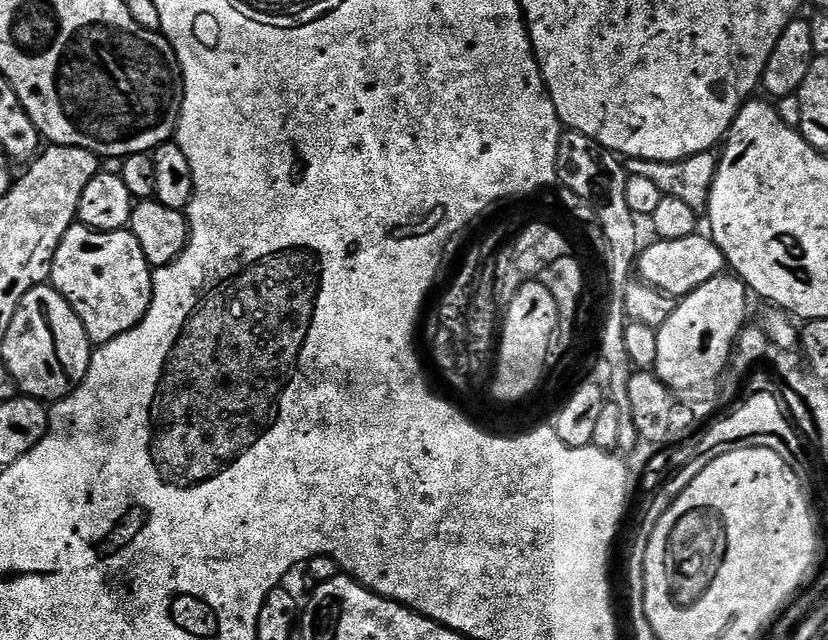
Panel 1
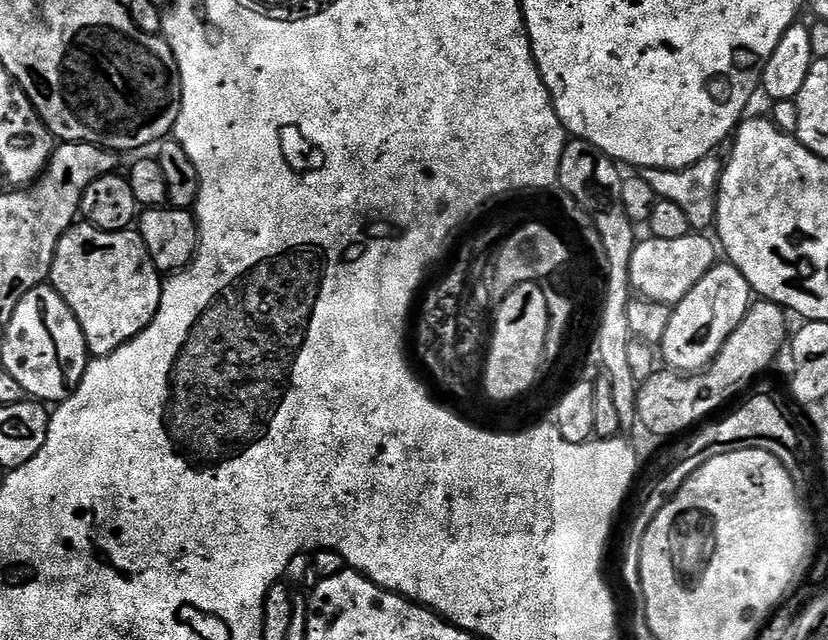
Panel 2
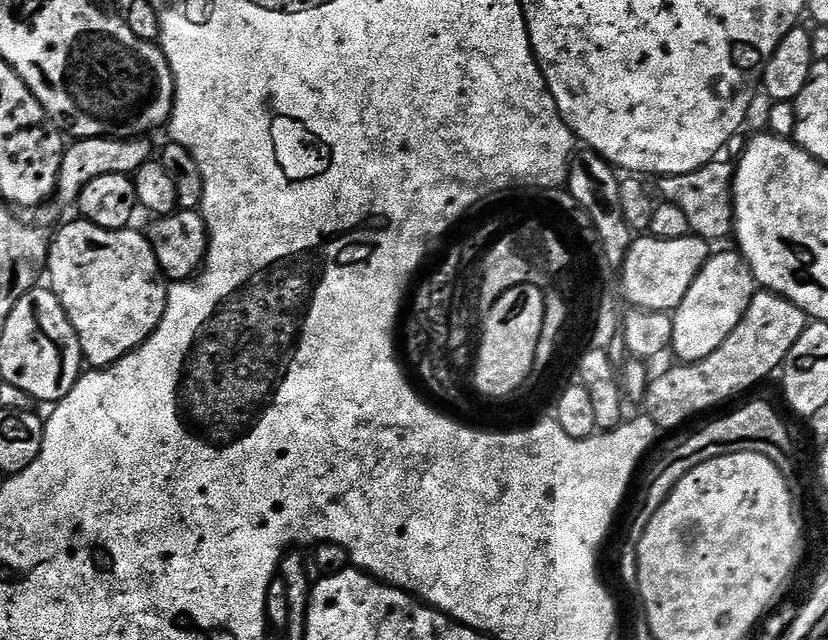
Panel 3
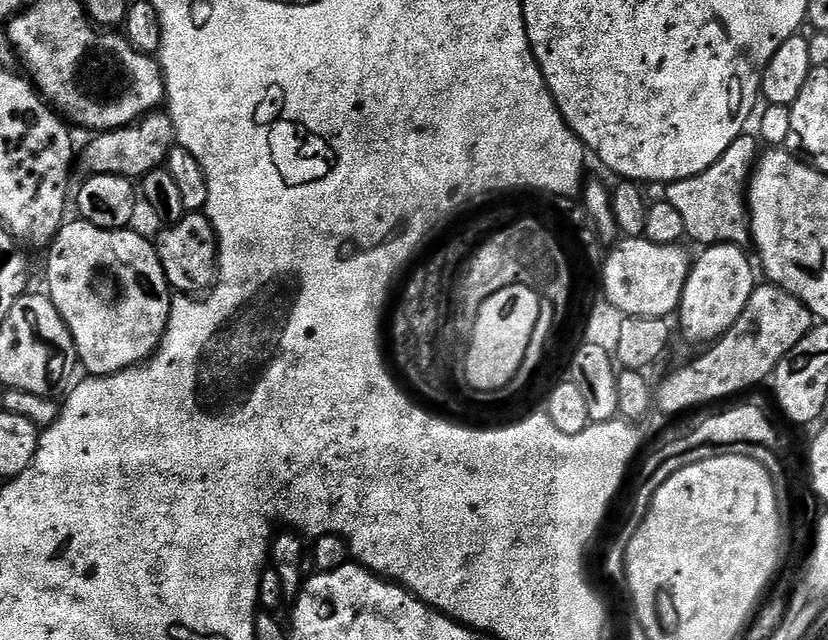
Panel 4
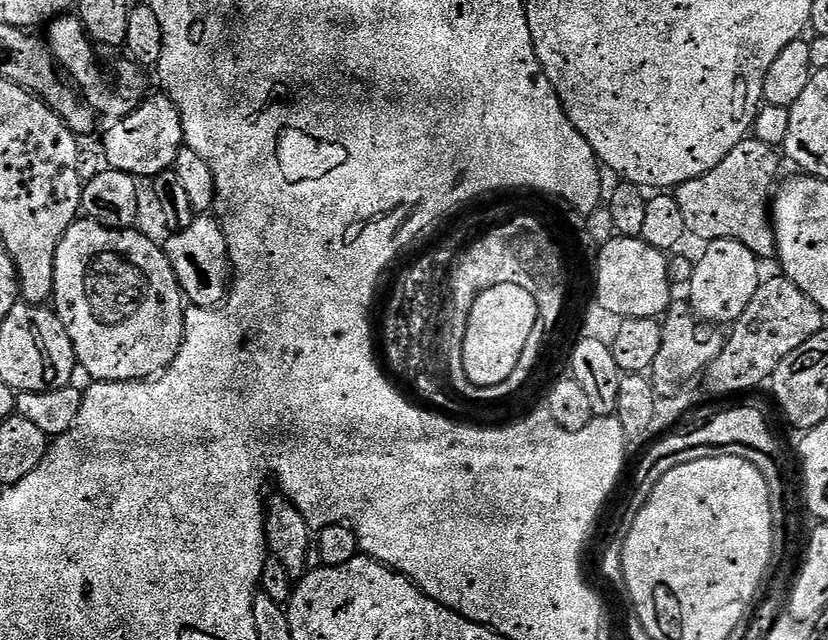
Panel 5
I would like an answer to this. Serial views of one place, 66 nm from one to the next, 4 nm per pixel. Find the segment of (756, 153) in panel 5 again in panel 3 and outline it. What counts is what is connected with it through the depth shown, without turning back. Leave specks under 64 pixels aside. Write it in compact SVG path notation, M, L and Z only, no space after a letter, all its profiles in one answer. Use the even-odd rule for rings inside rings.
M725 158L711 160L698 170L690 170L690 174L674 174L659 177L659 199L670 206L678 206L688 223L691 235L700 236L703 240L715 242L733 235L732 227L732 174L733 161Z

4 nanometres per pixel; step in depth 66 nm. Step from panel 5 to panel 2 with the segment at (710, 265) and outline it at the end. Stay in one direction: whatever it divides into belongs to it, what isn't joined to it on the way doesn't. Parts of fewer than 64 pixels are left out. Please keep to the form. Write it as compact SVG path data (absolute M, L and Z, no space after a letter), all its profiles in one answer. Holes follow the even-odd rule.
M717 262L672 308L670 326L666 326L666 334L658 345L659 355L669 369L681 374L703 372L715 360L722 350L726 338L734 334L734 330L742 322L744 315L754 303L752 287L742 278L742 270L727 262Z

